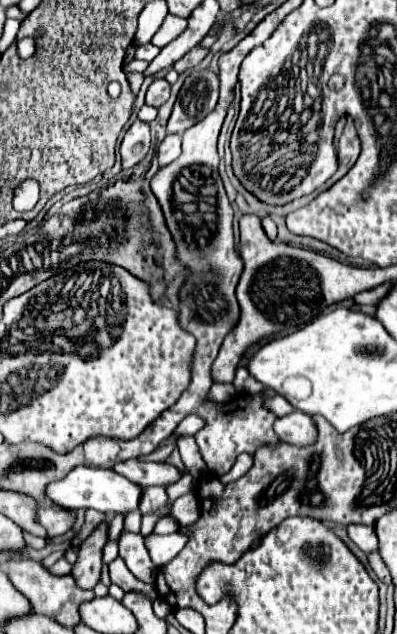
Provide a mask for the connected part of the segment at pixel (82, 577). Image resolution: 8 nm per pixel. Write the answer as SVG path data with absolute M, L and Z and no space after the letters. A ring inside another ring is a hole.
M103 521L83 543L77 557L77 563L73 565L71 575L75 577L75 583L81 589L93 589L99 583L101 573L101 549L107 543L107 527L109 523Z

